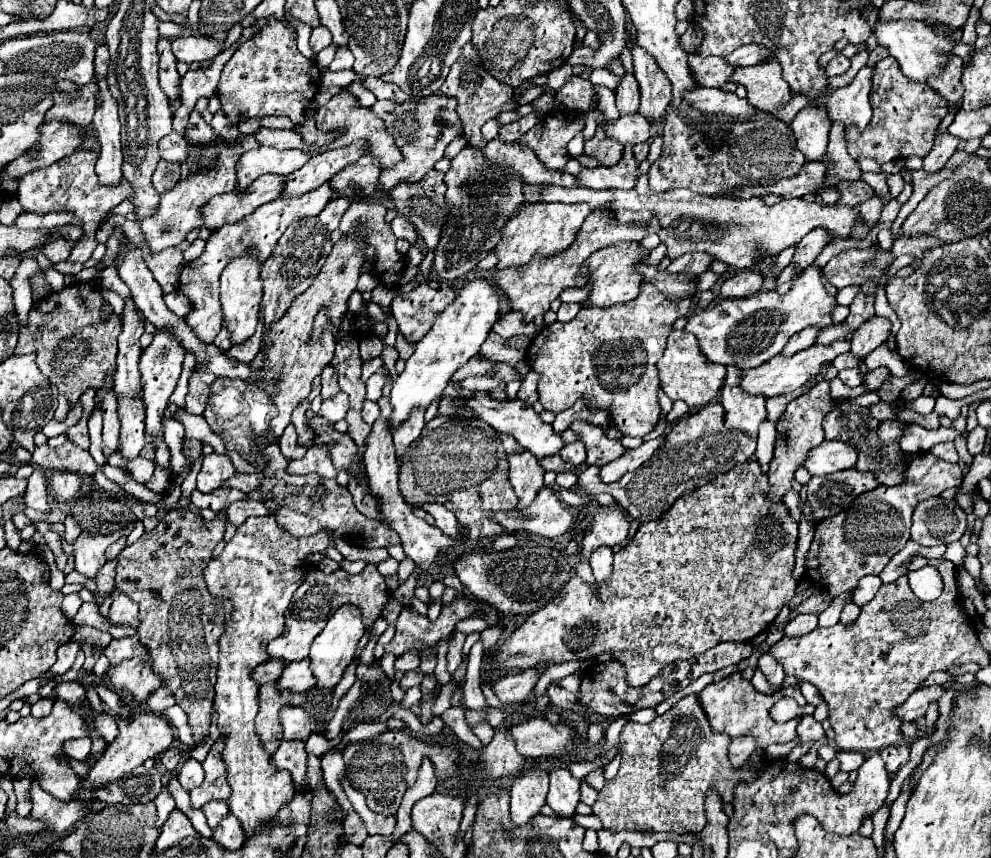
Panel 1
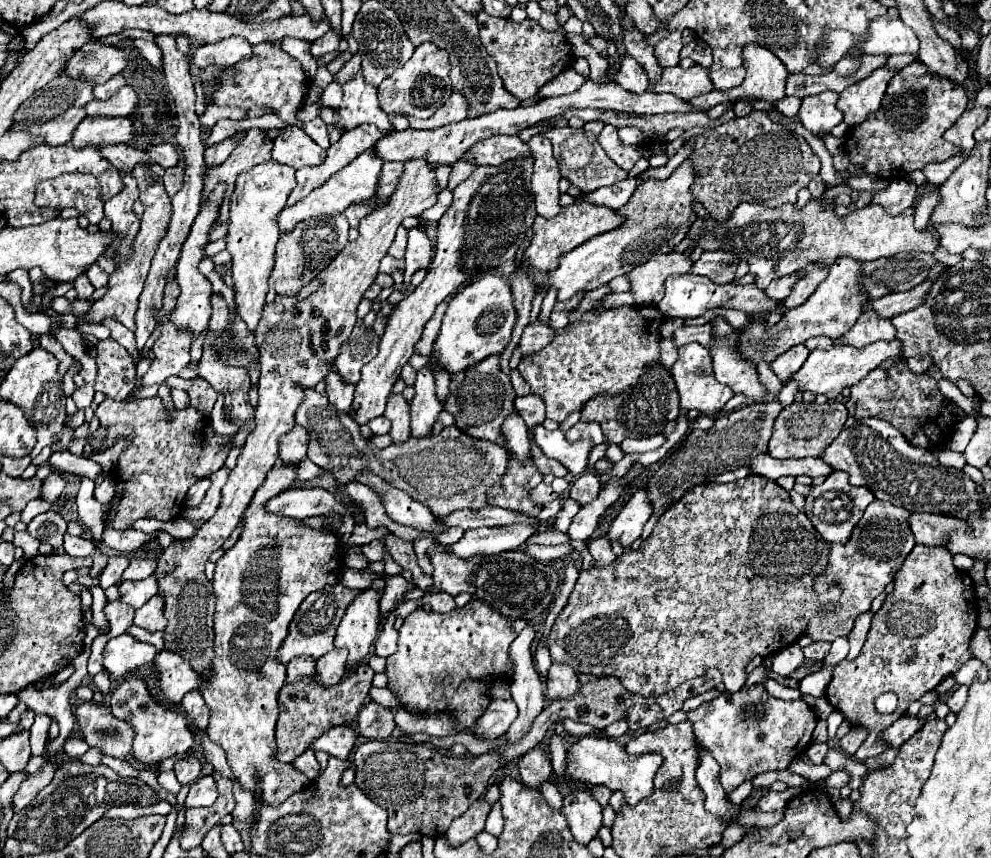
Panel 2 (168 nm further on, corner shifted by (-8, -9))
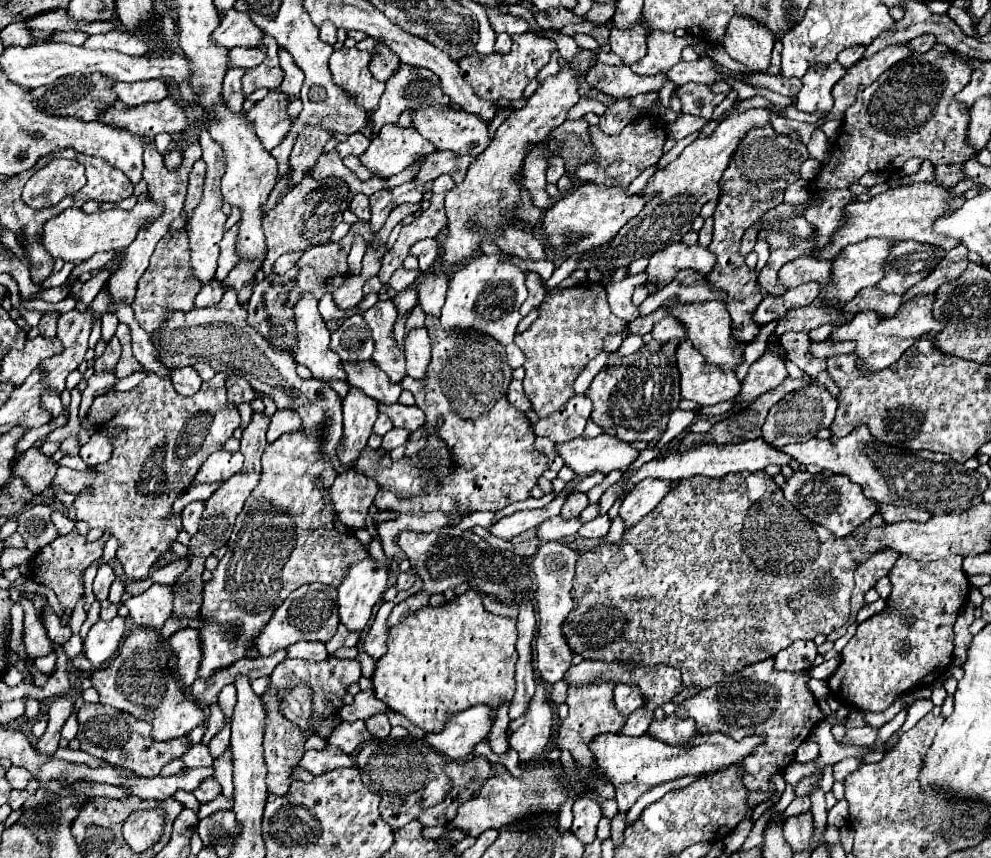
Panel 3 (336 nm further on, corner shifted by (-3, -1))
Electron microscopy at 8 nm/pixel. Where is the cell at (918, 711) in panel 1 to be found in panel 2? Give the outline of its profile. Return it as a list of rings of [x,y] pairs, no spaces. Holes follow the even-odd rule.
[[[904,716],[896,720],[892,726],[888,726],[886,732],[882,732],[880,740],[884,740],[888,748],[900,748],[912,734],[916,734],[916,730],[920,730],[920,724],[922,724],[920,718]]]

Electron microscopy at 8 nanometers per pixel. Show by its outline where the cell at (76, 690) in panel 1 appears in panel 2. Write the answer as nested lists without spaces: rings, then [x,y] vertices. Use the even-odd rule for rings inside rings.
[[[82,702],[76,710],[78,726],[84,734],[84,740],[90,748],[98,748],[102,754],[128,762],[136,770],[158,772],[158,764],[142,764],[132,756],[134,730],[124,720],[118,720],[110,714],[106,706],[94,702]]]

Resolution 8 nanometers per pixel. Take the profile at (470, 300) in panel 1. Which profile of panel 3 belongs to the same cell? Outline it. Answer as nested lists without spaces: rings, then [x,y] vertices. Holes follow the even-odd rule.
[[[475,256],[457,270],[447,288],[447,298],[441,310],[441,326],[447,332],[467,332],[475,330],[481,334],[487,334],[495,338],[499,344],[507,346],[513,342],[515,328],[521,320],[519,308],[523,300],[527,298],[527,288],[525,288],[525,272],[509,262],[509,256]]]

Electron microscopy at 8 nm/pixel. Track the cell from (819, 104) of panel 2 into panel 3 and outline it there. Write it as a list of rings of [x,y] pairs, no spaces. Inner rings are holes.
[[[839,62],[831,64],[815,64],[809,72],[801,78],[803,88],[797,94],[795,108],[807,114],[813,112],[829,112],[833,108],[831,88],[833,84],[845,76],[845,68]]]

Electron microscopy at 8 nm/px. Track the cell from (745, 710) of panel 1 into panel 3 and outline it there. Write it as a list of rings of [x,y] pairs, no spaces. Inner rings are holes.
[[[773,658],[749,664],[745,670],[727,676],[723,682],[701,690],[699,694],[677,704],[677,718],[693,718],[697,732],[713,734],[721,732],[729,738],[765,736],[755,748],[753,756],[745,756],[741,762],[741,782],[747,790],[765,790],[773,796],[775,788],[769,784],[769,776],[783,772],[793,760],[795,750],[805,742],[817,722],[823,720],[817,700],[807,688],[809,676],[805,672],[779,672],[773,668]]]

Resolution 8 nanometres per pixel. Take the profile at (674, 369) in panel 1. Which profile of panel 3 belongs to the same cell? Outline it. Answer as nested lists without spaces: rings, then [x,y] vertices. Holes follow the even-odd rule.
[[[689,340],[677,346],[677,368],[681,374],[681,396],[703,406],[735,398],[741,390],[735,372],[723,372],[711,366]]]

